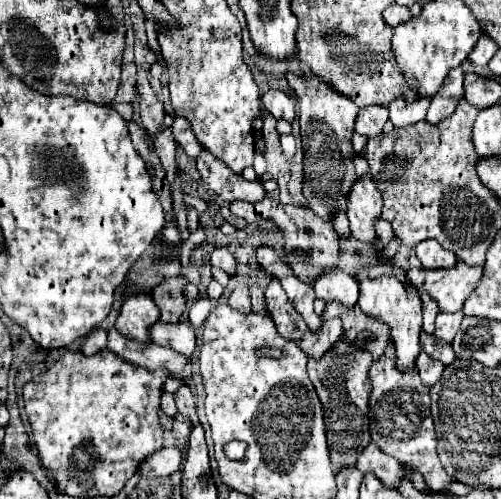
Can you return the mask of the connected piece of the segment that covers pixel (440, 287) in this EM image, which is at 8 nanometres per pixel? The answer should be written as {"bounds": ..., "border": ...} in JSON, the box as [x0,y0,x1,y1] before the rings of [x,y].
{"bounds":[407,263,483,313],"border":[[[457,263],[451,269],[409,269],[407,281],[419,291],[437,301],[441,313],[455,313],[463,307],[465,299],[475,291],[483,275],[481,267]]]}

